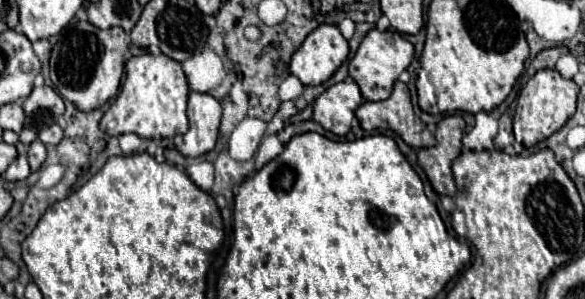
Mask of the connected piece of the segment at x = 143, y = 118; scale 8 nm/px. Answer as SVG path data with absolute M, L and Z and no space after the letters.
M153 53L131 57L125 63L125 83L117 99L113 99L109 109L105 111L99 127L107 135L115 137L123 133L135 133L145 139L181 135L189 129L189 121L185 115L187 95L189 85L181 69L181 63L177 63L167 55L153 55Z

